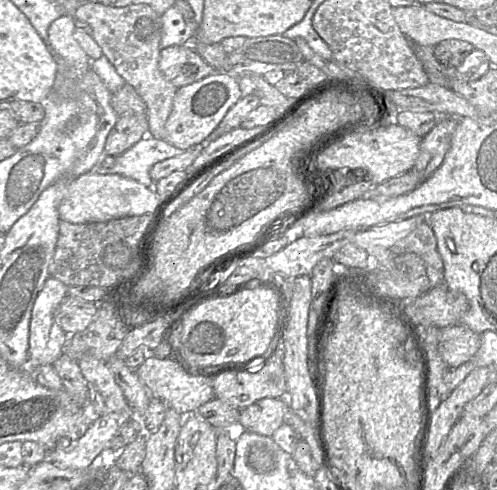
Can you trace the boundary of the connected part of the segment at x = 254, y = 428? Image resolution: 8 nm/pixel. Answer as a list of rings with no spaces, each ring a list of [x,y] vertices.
[[[262,398],[240,410],[239,423],[248,432],[271,437],[284,423],[287,408],[283,398]]]

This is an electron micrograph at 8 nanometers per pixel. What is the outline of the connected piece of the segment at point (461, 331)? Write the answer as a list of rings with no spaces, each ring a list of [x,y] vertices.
[[[463,324],[439,329],[439,352],[449,369],[471,360],[481,346],[481,335]]]

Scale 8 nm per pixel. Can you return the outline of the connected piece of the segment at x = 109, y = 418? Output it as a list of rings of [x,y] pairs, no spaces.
[[[119,411],[102,416],[94,416],[93,422],[90,424],[89,428],[86,430],[84,435],[77,441],[71,441],[69,439],[60,439],[53,450],[49,450],[46,456],[46,461],[51,462],[55,466],[62,469],[87,469],[95,463],[96,457],[105,449],[110,447],[110,441],[113,439],[119,428],[126,423],[128,420],[132,419],[134,416],[134,411]]]

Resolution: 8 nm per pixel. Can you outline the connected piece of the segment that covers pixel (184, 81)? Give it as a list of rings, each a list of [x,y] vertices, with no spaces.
[[[170,46],[160,52],[158,68],[177,89],[215,73],[189,46]]]

